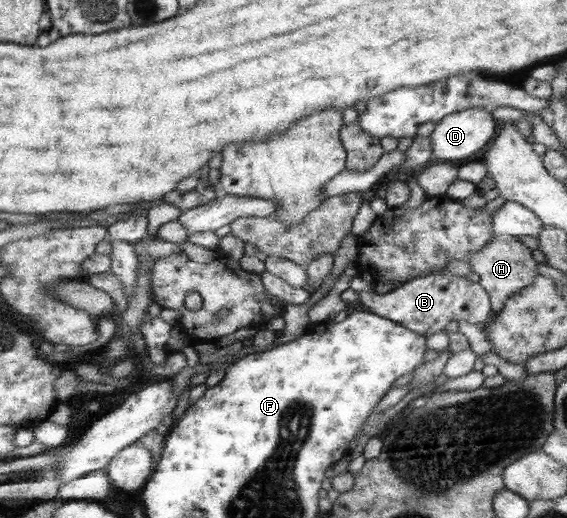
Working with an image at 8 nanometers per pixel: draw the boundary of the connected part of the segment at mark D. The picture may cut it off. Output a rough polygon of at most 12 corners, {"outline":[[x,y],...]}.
{"outline":[[487,108],[439,120],[430,133],[432,157],[465,159],[495,133]]}

